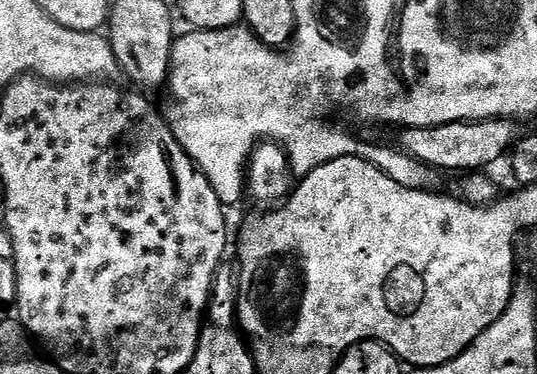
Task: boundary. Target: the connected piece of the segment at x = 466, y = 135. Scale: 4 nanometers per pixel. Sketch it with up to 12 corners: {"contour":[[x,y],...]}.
{"contour":[[511,119],[403,127],[396,146],[430,169],[489,169],[519,138]]}

